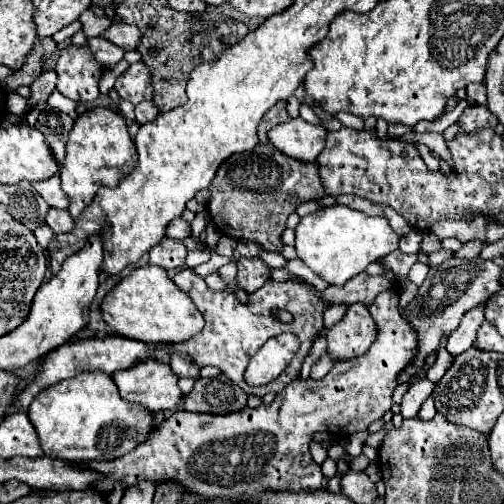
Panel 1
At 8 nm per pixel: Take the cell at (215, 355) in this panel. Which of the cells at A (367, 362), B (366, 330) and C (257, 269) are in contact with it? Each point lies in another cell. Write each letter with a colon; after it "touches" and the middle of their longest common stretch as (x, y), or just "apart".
A: touches (380, 293)
B: touches (361, 303)
C: touches (260, 287)

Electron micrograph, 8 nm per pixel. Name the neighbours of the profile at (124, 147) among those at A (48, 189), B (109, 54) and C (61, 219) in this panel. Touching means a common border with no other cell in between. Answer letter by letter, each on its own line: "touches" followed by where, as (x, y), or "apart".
A: touches (64, 191)
B: apart
C: touches (69, 214)

